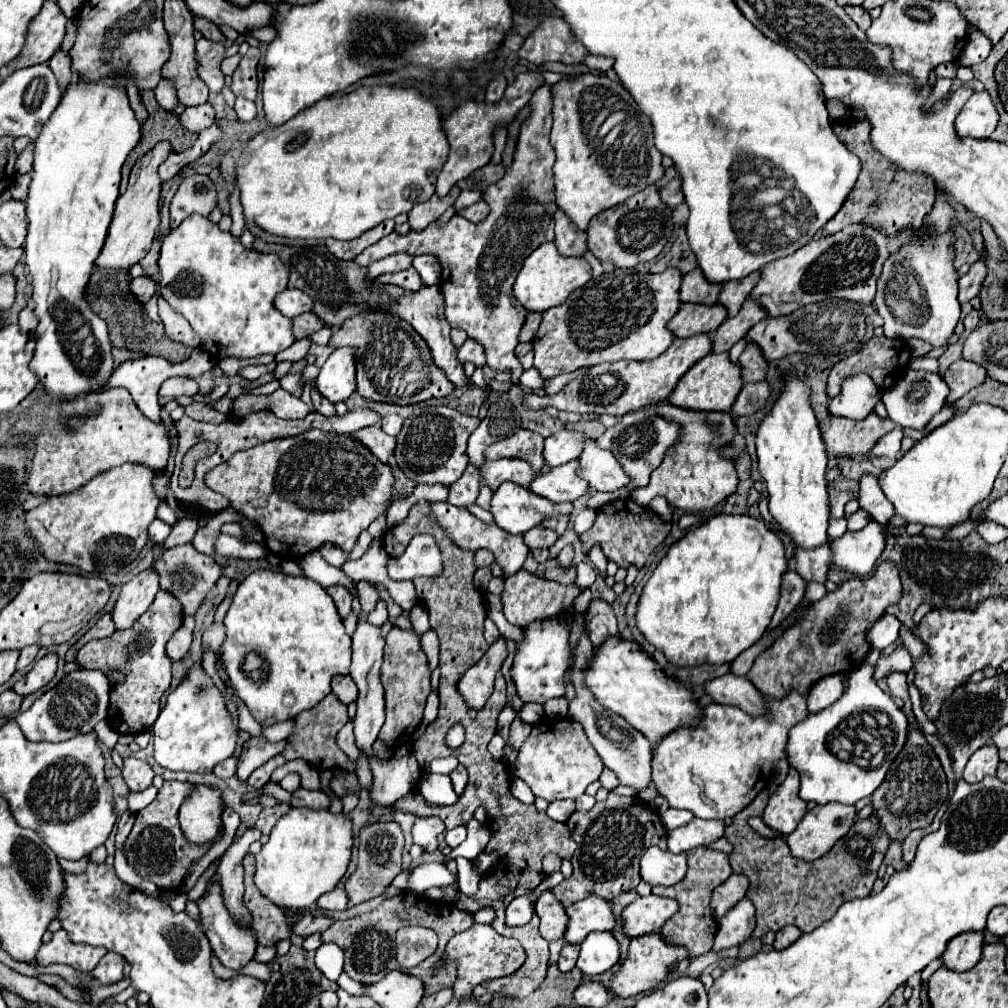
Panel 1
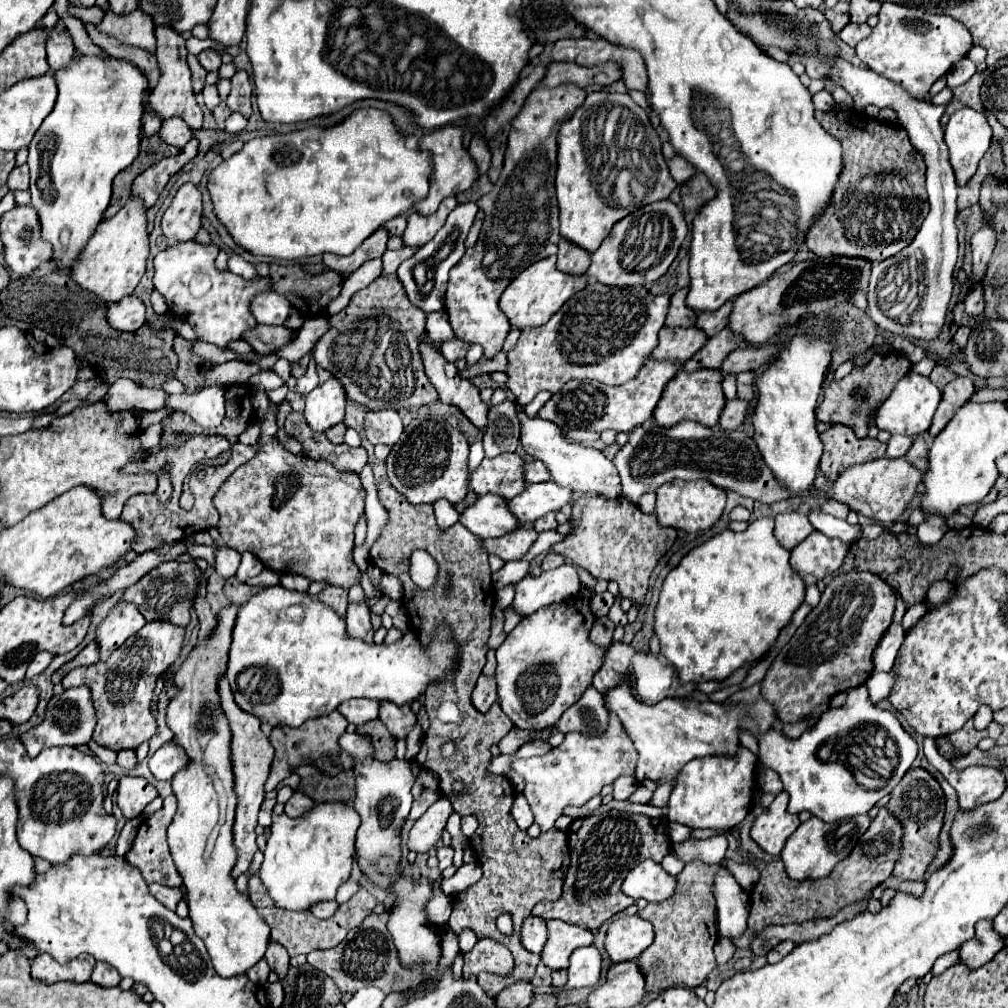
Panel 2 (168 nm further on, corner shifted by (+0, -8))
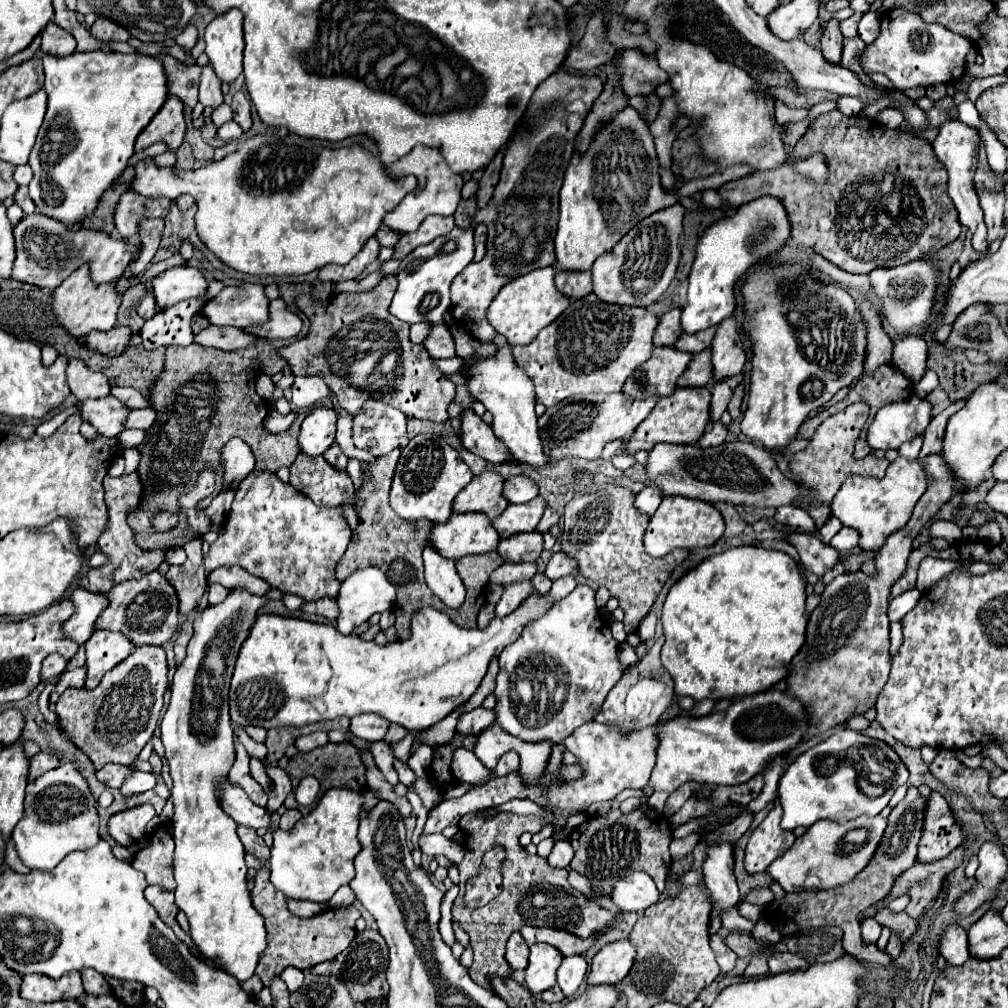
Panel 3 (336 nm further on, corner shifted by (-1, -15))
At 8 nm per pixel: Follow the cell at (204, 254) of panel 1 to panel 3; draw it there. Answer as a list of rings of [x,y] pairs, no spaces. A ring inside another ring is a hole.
[[[174,266],[152,280],[152,294],[160,308],[170,308],[188,298],[200,298],[208,290],[208,280],[194,266]]]

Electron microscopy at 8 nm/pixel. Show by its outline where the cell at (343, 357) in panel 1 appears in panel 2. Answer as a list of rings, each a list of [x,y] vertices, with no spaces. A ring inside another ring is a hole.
[[[331,377],[323,385],[315,387],[307,397],[305,397],[305,421],[311,425],[315,433],[323,433],[329,427],[337,425],[343,421],[345,415],[345,391],[343,385]]]

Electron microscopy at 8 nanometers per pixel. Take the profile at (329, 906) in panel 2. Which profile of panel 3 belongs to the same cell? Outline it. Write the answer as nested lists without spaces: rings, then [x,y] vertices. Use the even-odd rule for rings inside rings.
[[[288,900],[288,908],[300,918],[314,918],[328,907],[316,902],[306,902],[306,900]]]

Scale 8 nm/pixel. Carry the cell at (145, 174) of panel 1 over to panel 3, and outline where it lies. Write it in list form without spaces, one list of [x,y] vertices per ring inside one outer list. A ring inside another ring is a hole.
[[[82,264],[78,270],[74,270],[74,272],[54,290],[54,310],[56,310],[56,316],[58,316],[60,324],[64,324],[64,326],[68,328],[68,332],[70,332],[72,336],[76,336],[76,338],[86,336],[86,334],[92,332],[92,330],[110,330],[110,328],[116,324],[118,308],[120,308],[120,304],[122,304],[122,296],[120,296],[120,292],[116,290],[120,280],[122,280],[122,278],[112,280],[112,282],[108,282],[108,284],[96,284],[96,282],[92,280],[92,276],[90,276],[88,264]]]

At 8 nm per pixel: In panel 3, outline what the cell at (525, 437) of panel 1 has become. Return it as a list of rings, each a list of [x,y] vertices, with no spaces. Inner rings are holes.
[[[482,470],[456,496],[456,512],[486,512],[490,518],[500,516],[510,504],[504,494],[504,478],[494,470]]]

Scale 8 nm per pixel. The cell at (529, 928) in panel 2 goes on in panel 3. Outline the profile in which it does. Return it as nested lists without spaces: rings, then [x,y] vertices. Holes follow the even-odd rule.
[[[514,932],[508,940],[508,950],[506,950],[508,964],[512,964],[514,970],[524,970],[528,966],[528,954],[530,954],[530,946],[524,942],[520,932]]]

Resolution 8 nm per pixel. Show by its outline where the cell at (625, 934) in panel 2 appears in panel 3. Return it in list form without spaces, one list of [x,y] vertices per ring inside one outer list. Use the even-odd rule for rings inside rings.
[[[624,938],[606,944],[594,958],[588,974],[588,984],[618,984],[630,972],[636,958],[636,946]]]

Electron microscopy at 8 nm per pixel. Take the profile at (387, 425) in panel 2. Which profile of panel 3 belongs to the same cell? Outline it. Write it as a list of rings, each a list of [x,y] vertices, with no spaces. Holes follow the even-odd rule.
[[[368,400],[368,404],[364,404],[360,408],[360,412],[354,416],[354,444],[370,454],[374,454],[376,458],[386,456],[388,452],[392,452],[394,448],[400,446],[400,438],[406,434],[406,414],[400,412],[398,408],[392,408],[388,404],[380,404],[376,400]]]

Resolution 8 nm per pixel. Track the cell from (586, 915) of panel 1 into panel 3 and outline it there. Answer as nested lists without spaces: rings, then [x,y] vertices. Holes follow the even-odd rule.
[[[532,944],[530,962],[526,968],[526,986],[540,994],[556,984],[556,972],[562,964],[562,952],[550,944]]]

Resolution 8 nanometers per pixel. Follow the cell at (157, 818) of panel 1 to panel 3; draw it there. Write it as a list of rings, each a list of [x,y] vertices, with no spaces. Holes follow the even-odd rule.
[[[162,824],[156,832],[148,836],[148,846],[136,852],[132,866],[146,874],[148,884],[158,884],[166,890],[174,890],[176,882],[172,880],[172,852],[172,832],[168,832],[168,826]]]

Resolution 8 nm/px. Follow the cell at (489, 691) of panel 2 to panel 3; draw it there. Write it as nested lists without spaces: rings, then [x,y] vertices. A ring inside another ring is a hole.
[[[478,706],[472,712],[466,712],[460,716],[460,722],[456,726],[456,730],[460,734],[480,734],[484,728],[488,728],[494,722],[494,712]]]

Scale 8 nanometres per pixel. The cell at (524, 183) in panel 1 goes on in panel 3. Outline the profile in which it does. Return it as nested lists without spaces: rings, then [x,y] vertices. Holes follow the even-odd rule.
[[[568,70],[554,72],[536,88],[522,124],[508,142],[494,196],[486,208],[476,212],[476,218],[488,226],[488,232],[492,232],[492,236],[488,236],[486,256],[480,262],[470,262],[450,286],[452,306],[456,306],[458,312],[456,320],[478,342],[488,344],[498,334],[492,324],[488,324],[486,310],[500,288],[518,276],[556,262],[554,234],[564,168],[574,152],[576,134],[600,94],[600,76],[580,76]]]

